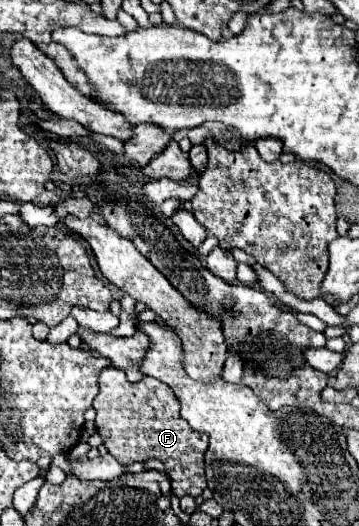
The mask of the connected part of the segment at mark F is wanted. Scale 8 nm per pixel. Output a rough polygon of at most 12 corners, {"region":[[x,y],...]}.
{"region":[[100,373],[96,431],[124,465],[158,459],[176,497],[206,489],[208,435],[154,377]]}

